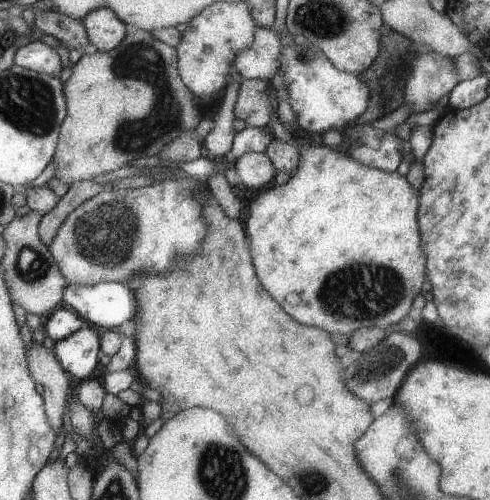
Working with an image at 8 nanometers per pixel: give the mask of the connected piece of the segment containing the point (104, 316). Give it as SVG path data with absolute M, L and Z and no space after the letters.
M114 281L98 282L98 284L92 284L92 286L68 283L67 287L64 288L62 300L70 308L74 308L76 313L78 312L77 315L82 316L83 320L88 320L99 328L115 330L118 330L119 326L127 320L132 320L140 305L131 285Z

